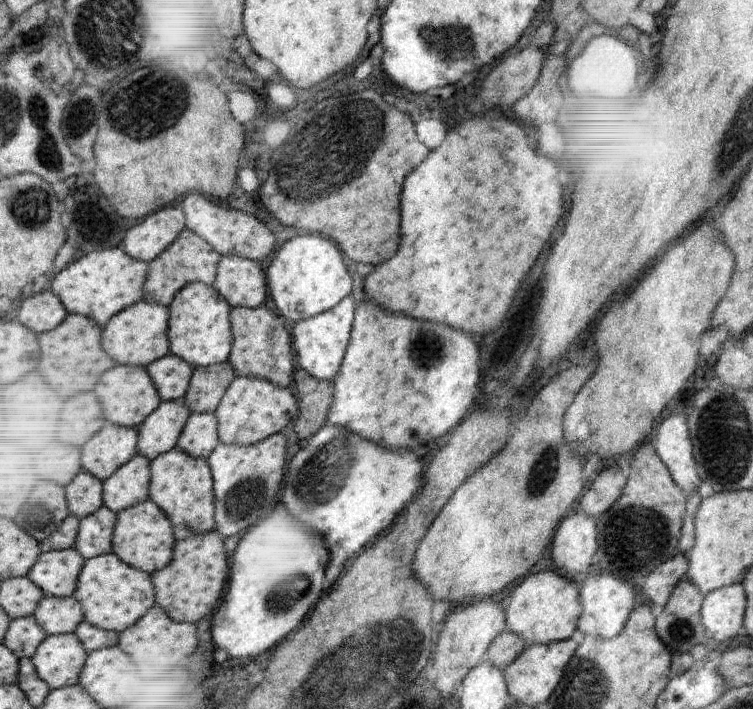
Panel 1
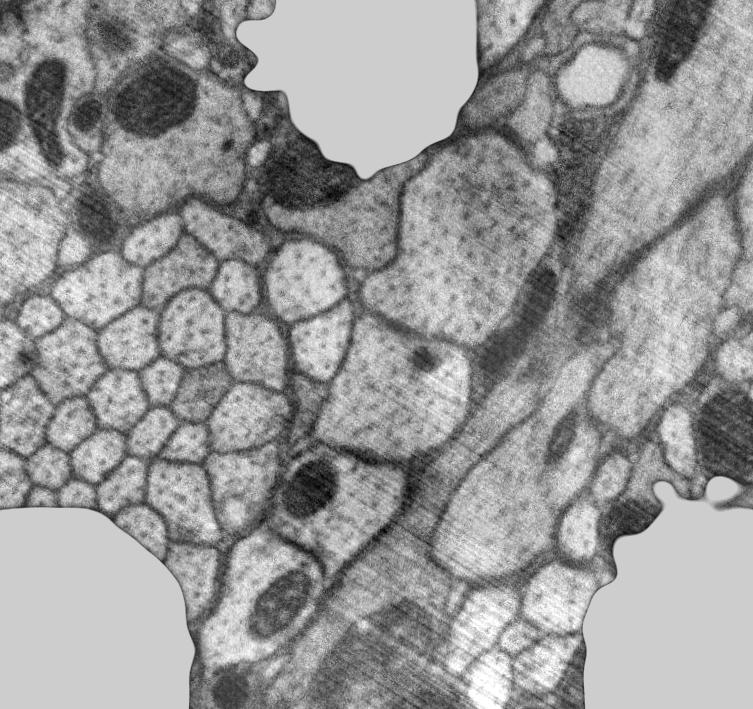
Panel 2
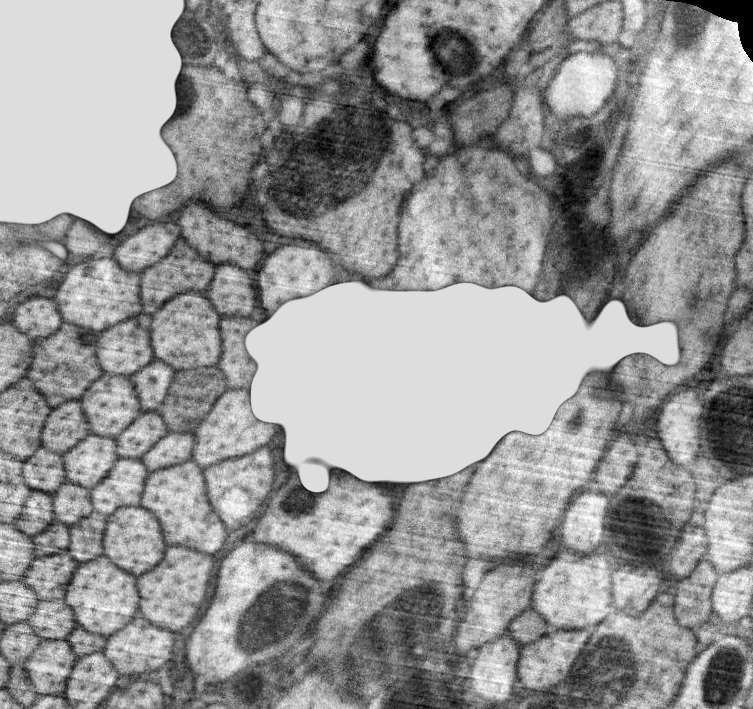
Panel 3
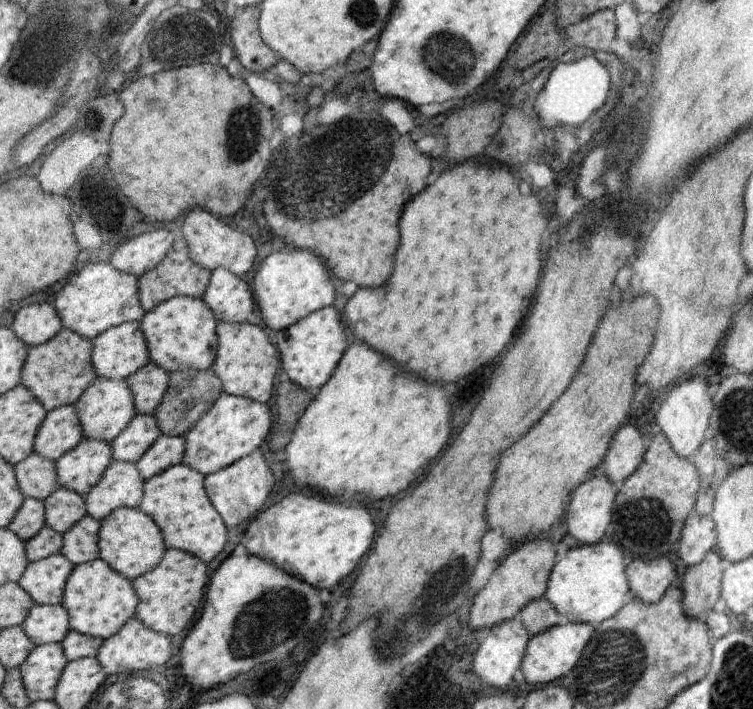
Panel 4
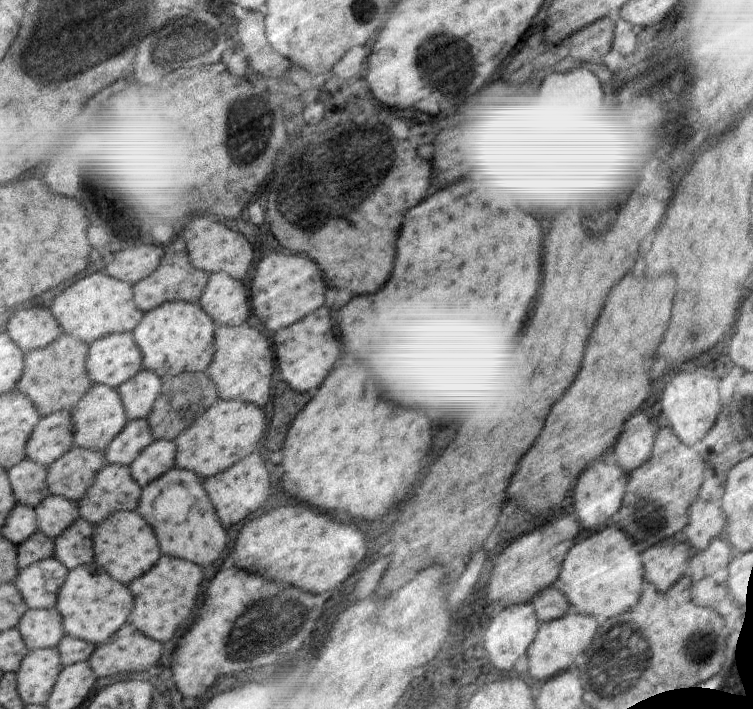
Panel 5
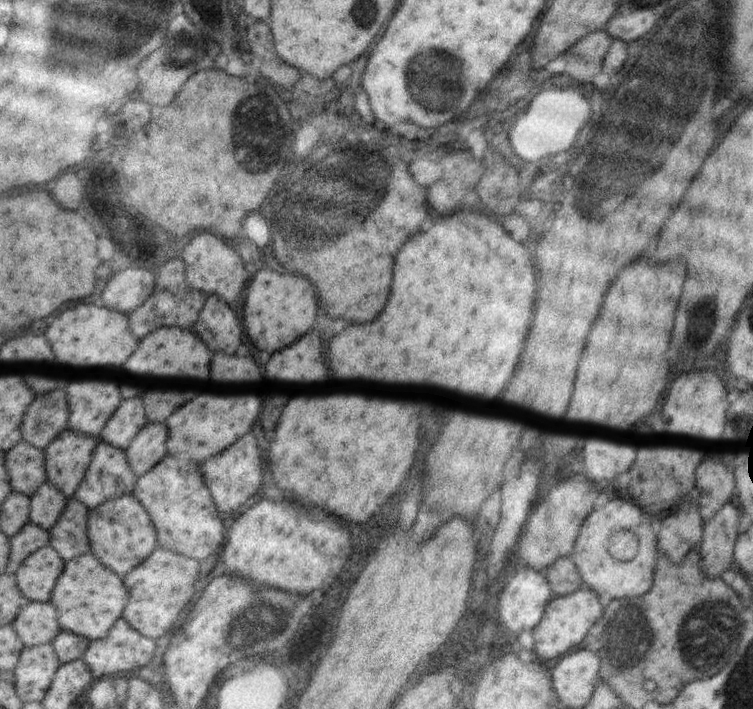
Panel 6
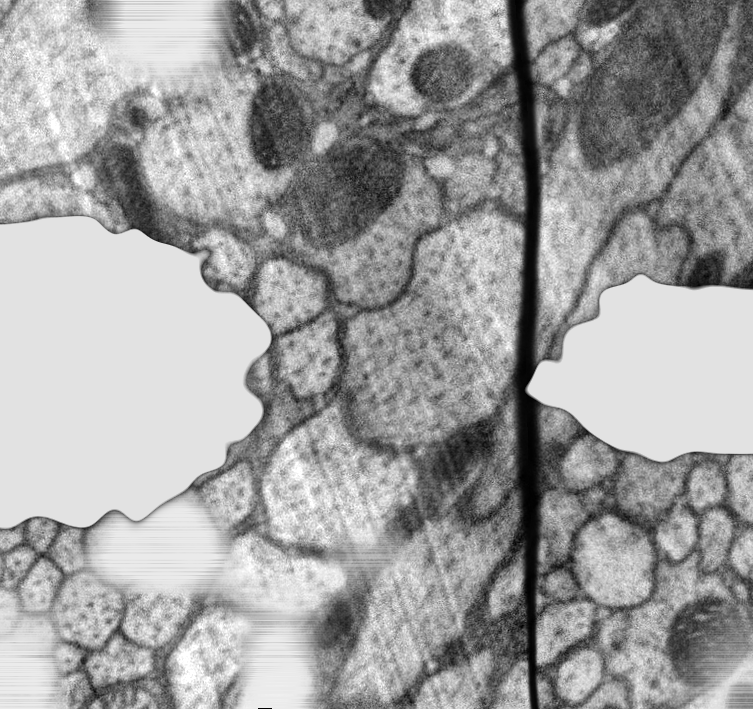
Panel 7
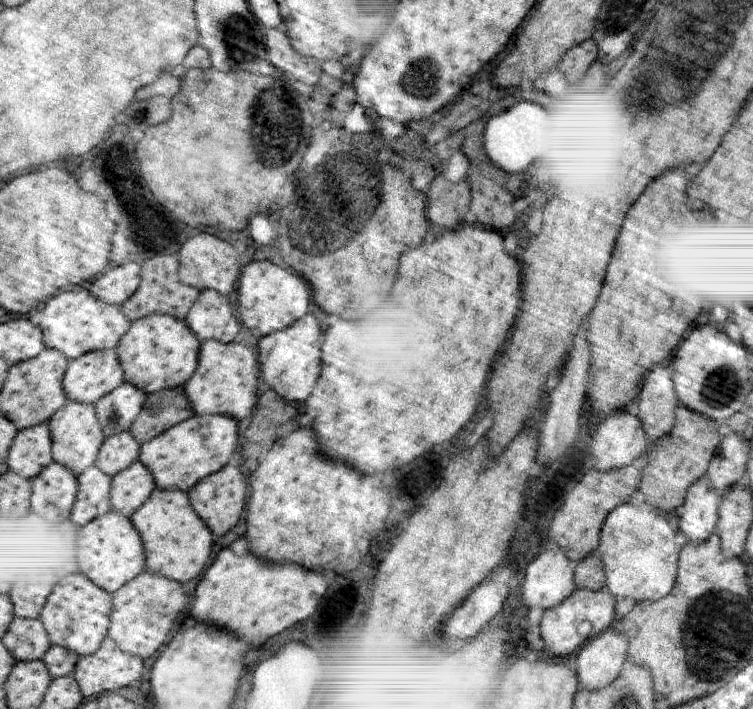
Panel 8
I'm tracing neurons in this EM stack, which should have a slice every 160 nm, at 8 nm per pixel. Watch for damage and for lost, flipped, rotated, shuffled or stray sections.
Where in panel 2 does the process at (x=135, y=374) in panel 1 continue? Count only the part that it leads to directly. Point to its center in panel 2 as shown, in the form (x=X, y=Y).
(x=119, y=399)

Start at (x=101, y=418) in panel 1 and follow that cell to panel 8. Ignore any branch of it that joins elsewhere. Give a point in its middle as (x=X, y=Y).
(x=33, y=452)

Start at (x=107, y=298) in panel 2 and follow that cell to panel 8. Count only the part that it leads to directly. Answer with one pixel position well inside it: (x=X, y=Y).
(x=77, y=324)

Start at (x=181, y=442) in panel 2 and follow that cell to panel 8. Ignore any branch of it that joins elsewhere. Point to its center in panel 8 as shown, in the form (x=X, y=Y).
(x=130, y=490)

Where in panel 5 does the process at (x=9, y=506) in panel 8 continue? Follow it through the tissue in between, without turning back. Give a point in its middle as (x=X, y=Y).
(x=31, y=480)

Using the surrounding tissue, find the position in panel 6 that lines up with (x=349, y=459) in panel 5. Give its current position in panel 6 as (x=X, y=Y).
(x=352, y=433)

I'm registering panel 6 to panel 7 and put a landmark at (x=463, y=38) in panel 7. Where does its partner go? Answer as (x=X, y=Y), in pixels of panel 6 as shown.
(x=445, y=47)

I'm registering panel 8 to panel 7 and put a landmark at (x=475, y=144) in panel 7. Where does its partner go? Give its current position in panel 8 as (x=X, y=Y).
(x=457, y=145)

